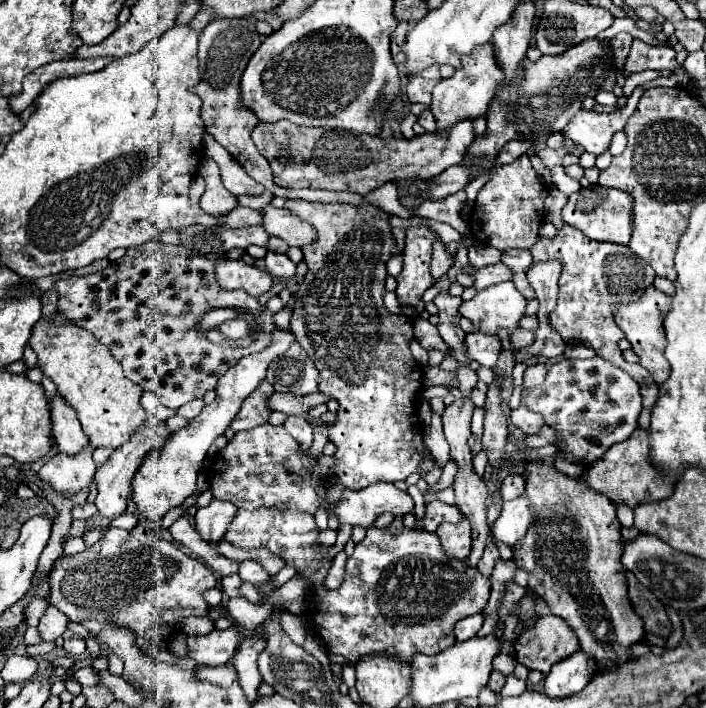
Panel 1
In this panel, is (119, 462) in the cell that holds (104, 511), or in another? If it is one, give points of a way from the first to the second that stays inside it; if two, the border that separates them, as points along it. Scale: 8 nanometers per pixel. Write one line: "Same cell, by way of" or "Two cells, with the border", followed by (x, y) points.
Same cell, by way of (105, 487)

